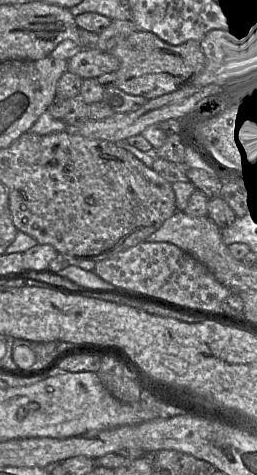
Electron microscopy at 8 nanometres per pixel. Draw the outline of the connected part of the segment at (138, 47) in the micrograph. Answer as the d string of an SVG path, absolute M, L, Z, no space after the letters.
M149 31L133 32L109 52L120 62L114 84L128 94L140 95L147 100L175 91L189 82L205 65L200 41L189 40L172 45Z

